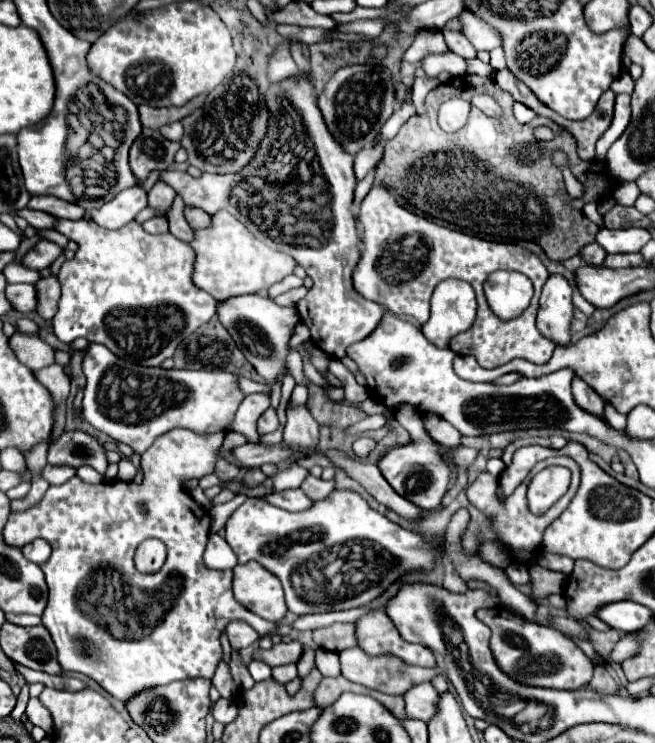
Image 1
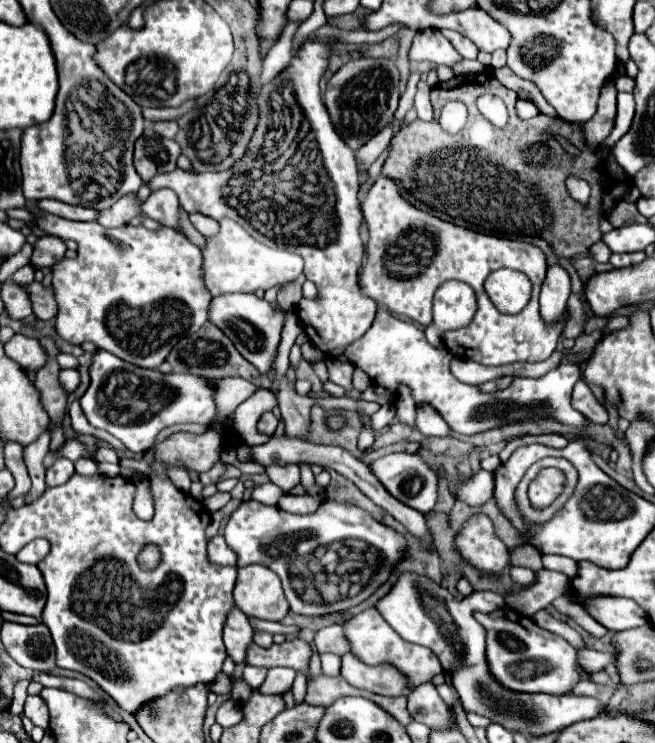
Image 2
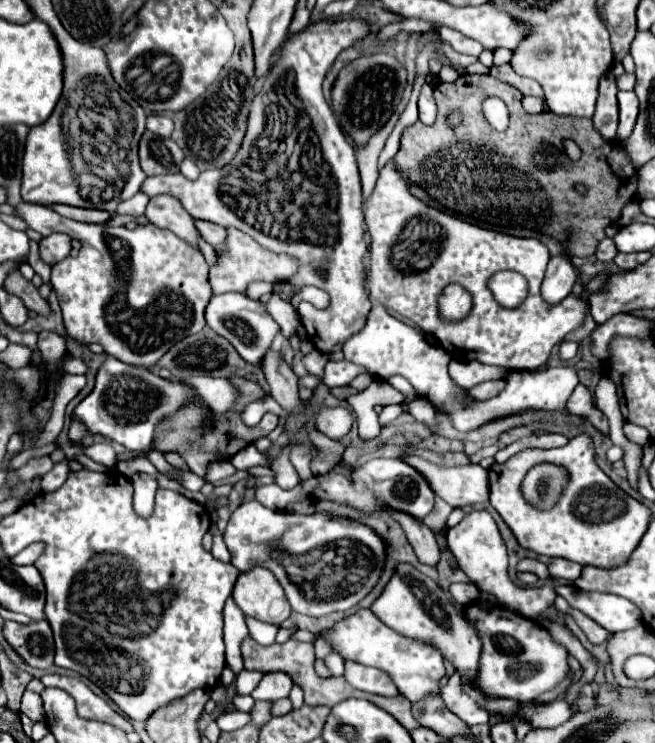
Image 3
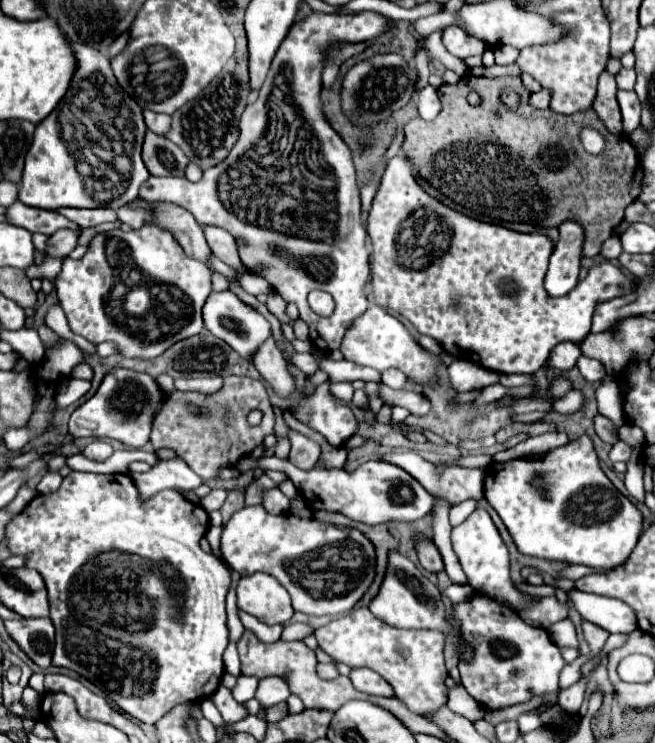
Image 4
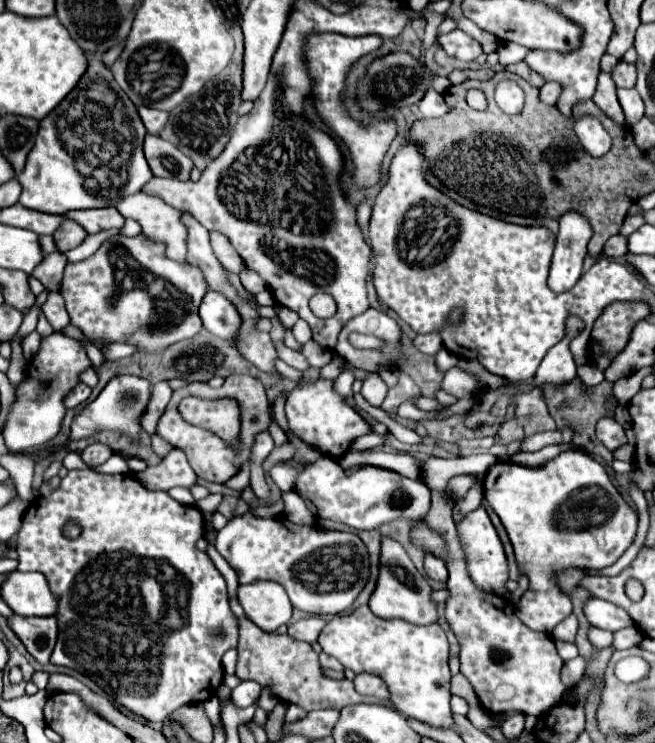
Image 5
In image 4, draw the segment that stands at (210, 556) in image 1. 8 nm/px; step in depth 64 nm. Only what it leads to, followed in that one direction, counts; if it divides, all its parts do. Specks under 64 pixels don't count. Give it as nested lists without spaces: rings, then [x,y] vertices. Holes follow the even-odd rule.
[[[210,526],[208,534],[206,534],[206,538],[208,538],[210,546],[212,546],[212,554],[218,556],[218,558],[222,558],[222,552],[220,552],[220,534],[222,534],[220,526]]]

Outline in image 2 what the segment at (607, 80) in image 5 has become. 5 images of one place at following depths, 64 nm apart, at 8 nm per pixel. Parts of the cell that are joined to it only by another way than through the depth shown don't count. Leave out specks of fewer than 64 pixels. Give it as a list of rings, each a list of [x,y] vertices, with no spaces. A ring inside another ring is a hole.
[[[608,82],[602,88],[596,114],[584,124],[580,124],[588,150],[594,150],[610,134],[614,126],[614,116],[616,116],[616,88],[612,82]]]

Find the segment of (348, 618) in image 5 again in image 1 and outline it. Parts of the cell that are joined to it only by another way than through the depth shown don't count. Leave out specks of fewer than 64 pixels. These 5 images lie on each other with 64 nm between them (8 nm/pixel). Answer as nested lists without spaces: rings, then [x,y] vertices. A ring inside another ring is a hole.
[[[374,610],[366,614],[356,622],[356,628],[358,646],[372,656],[396,654],[398,658],[404,658],[404,662],[408,664],[418,664],[426,668],[436,666],[436,660],[430,654],[430,650],[402,640],[402,636],[398,634],[396,626],[392,624],[384,610]]]

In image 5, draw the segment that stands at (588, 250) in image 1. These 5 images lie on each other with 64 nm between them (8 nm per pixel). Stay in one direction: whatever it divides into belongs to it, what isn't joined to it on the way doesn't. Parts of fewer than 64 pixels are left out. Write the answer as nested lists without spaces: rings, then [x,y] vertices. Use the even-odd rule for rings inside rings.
[[[616,234],[616,236],[612,236],[604,244],[604,256],[608,256],[608,258],[622,258],[626,252],[628,252],[628,248],[626,248],[626,236]]]

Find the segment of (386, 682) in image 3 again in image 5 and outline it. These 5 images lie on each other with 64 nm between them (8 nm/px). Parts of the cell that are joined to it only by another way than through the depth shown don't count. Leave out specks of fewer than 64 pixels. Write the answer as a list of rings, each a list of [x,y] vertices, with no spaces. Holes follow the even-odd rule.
[[[368,672],[356,674],[354,686],[356,686],[356,690],[358,690],[360,694],[376,696],[376,698],[380,698],[380,700],[388,700],[388,694],[390,694],[390,692],[388,692],[388,686],[386,686],[378,676],[368,674]]]

